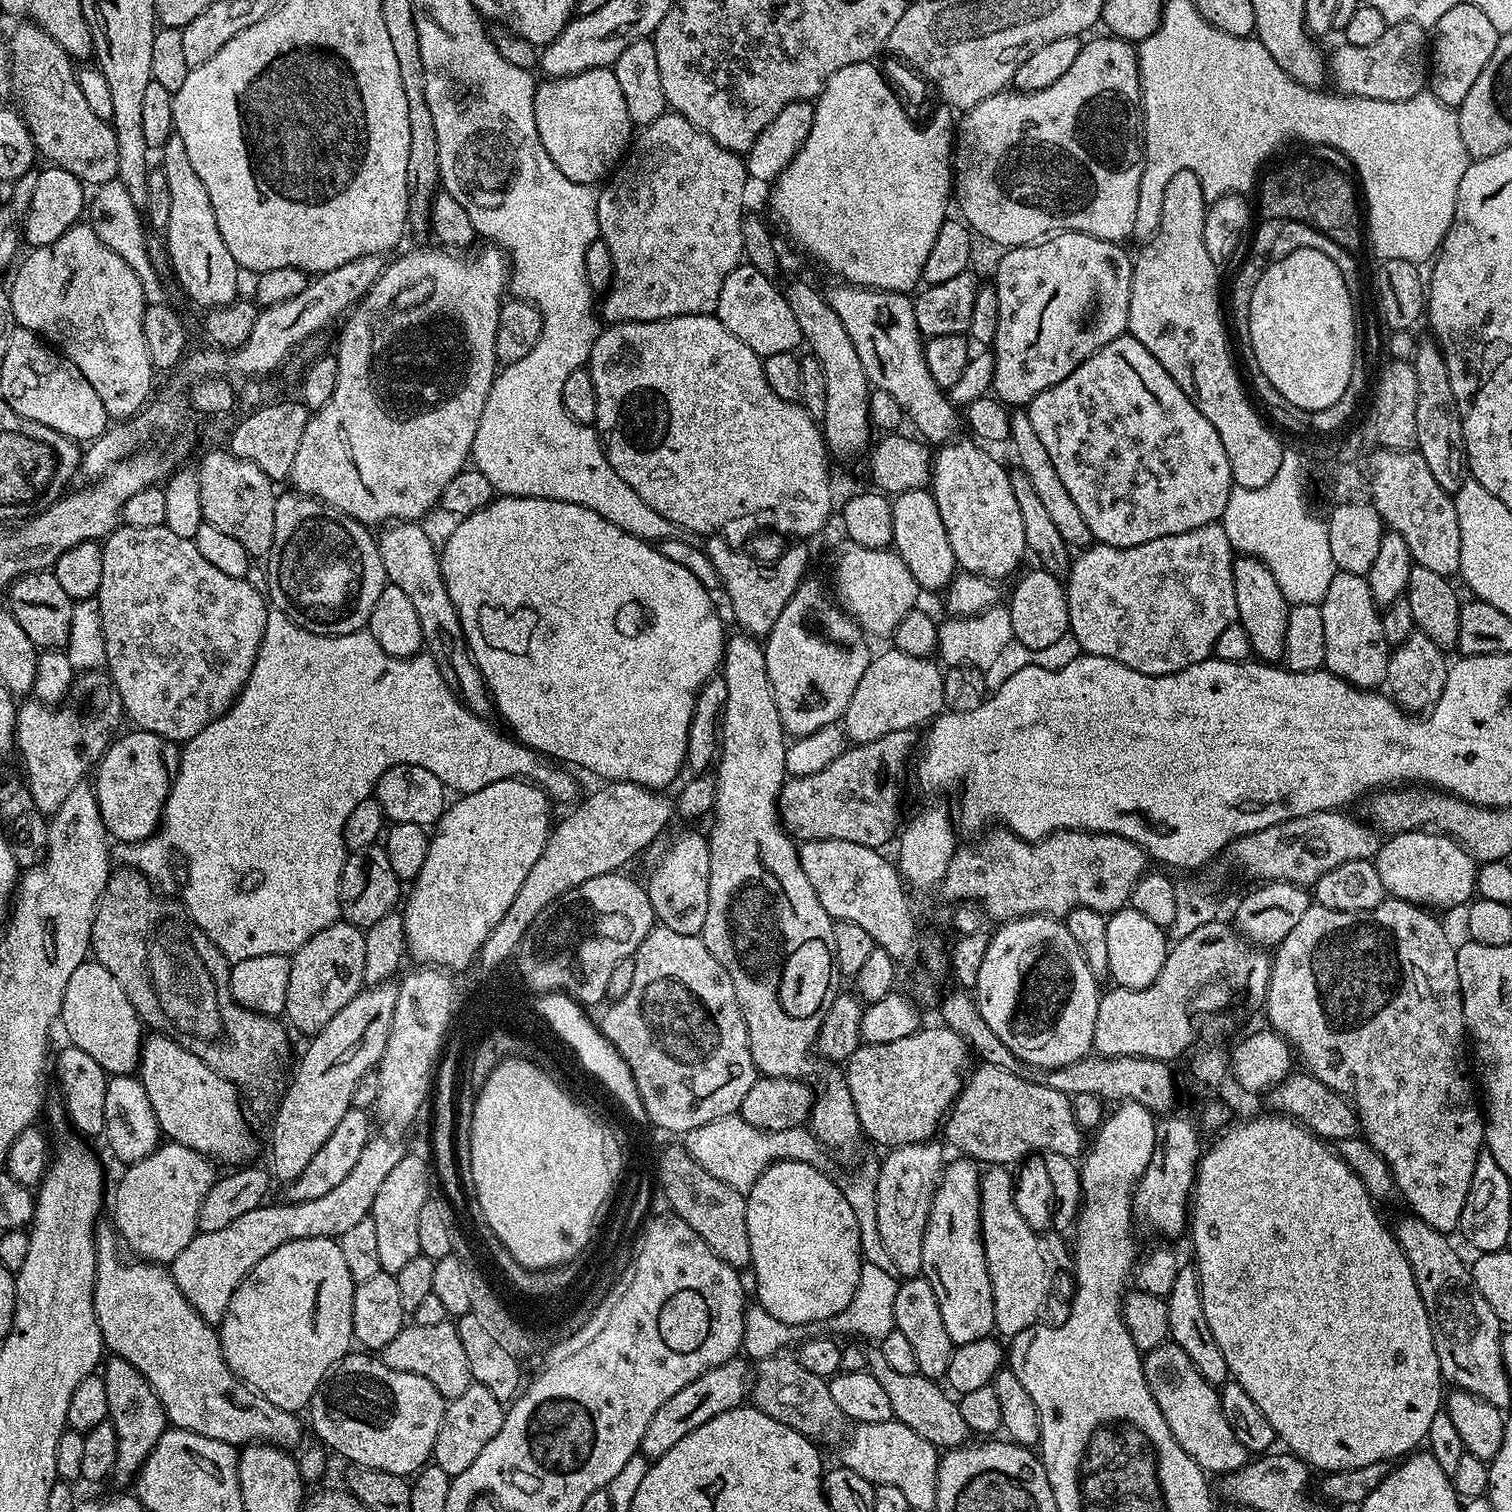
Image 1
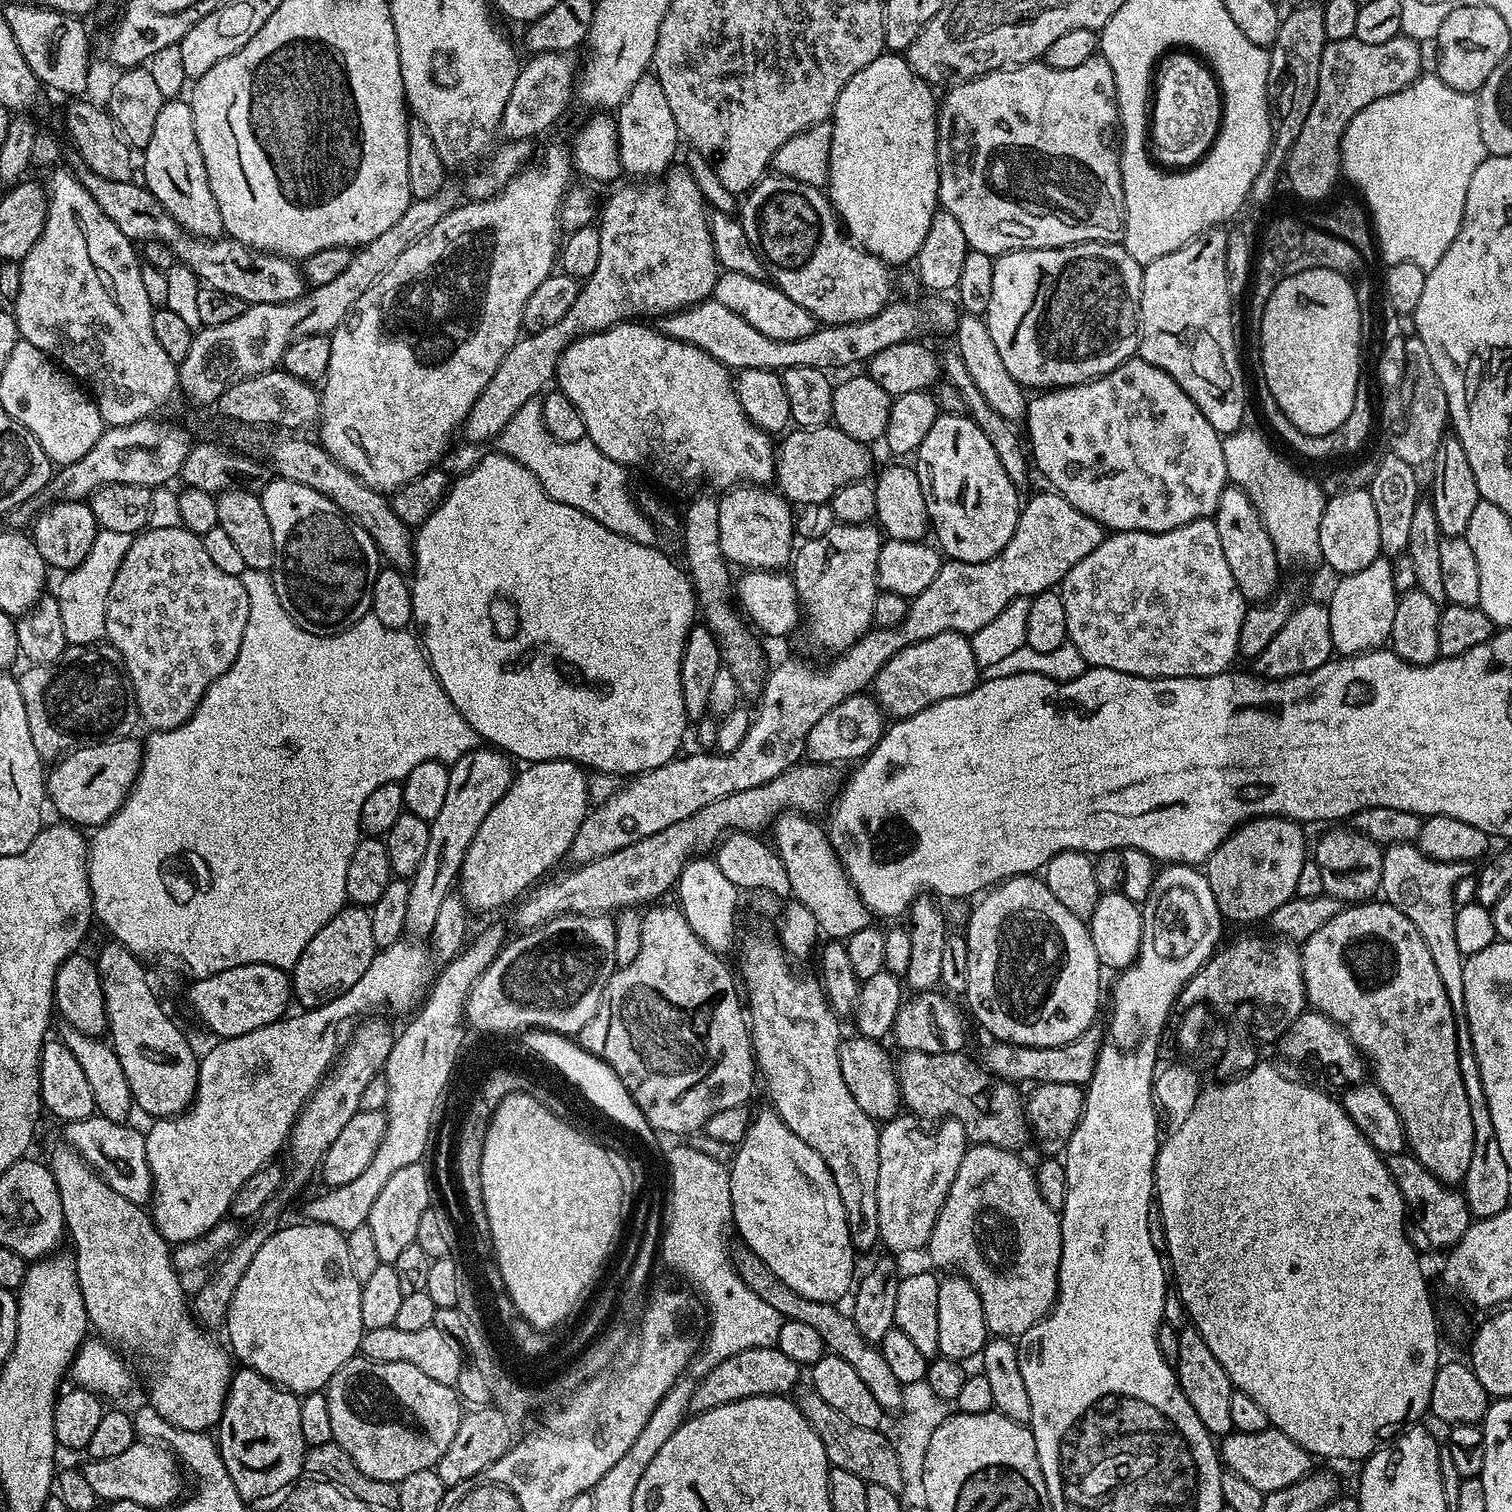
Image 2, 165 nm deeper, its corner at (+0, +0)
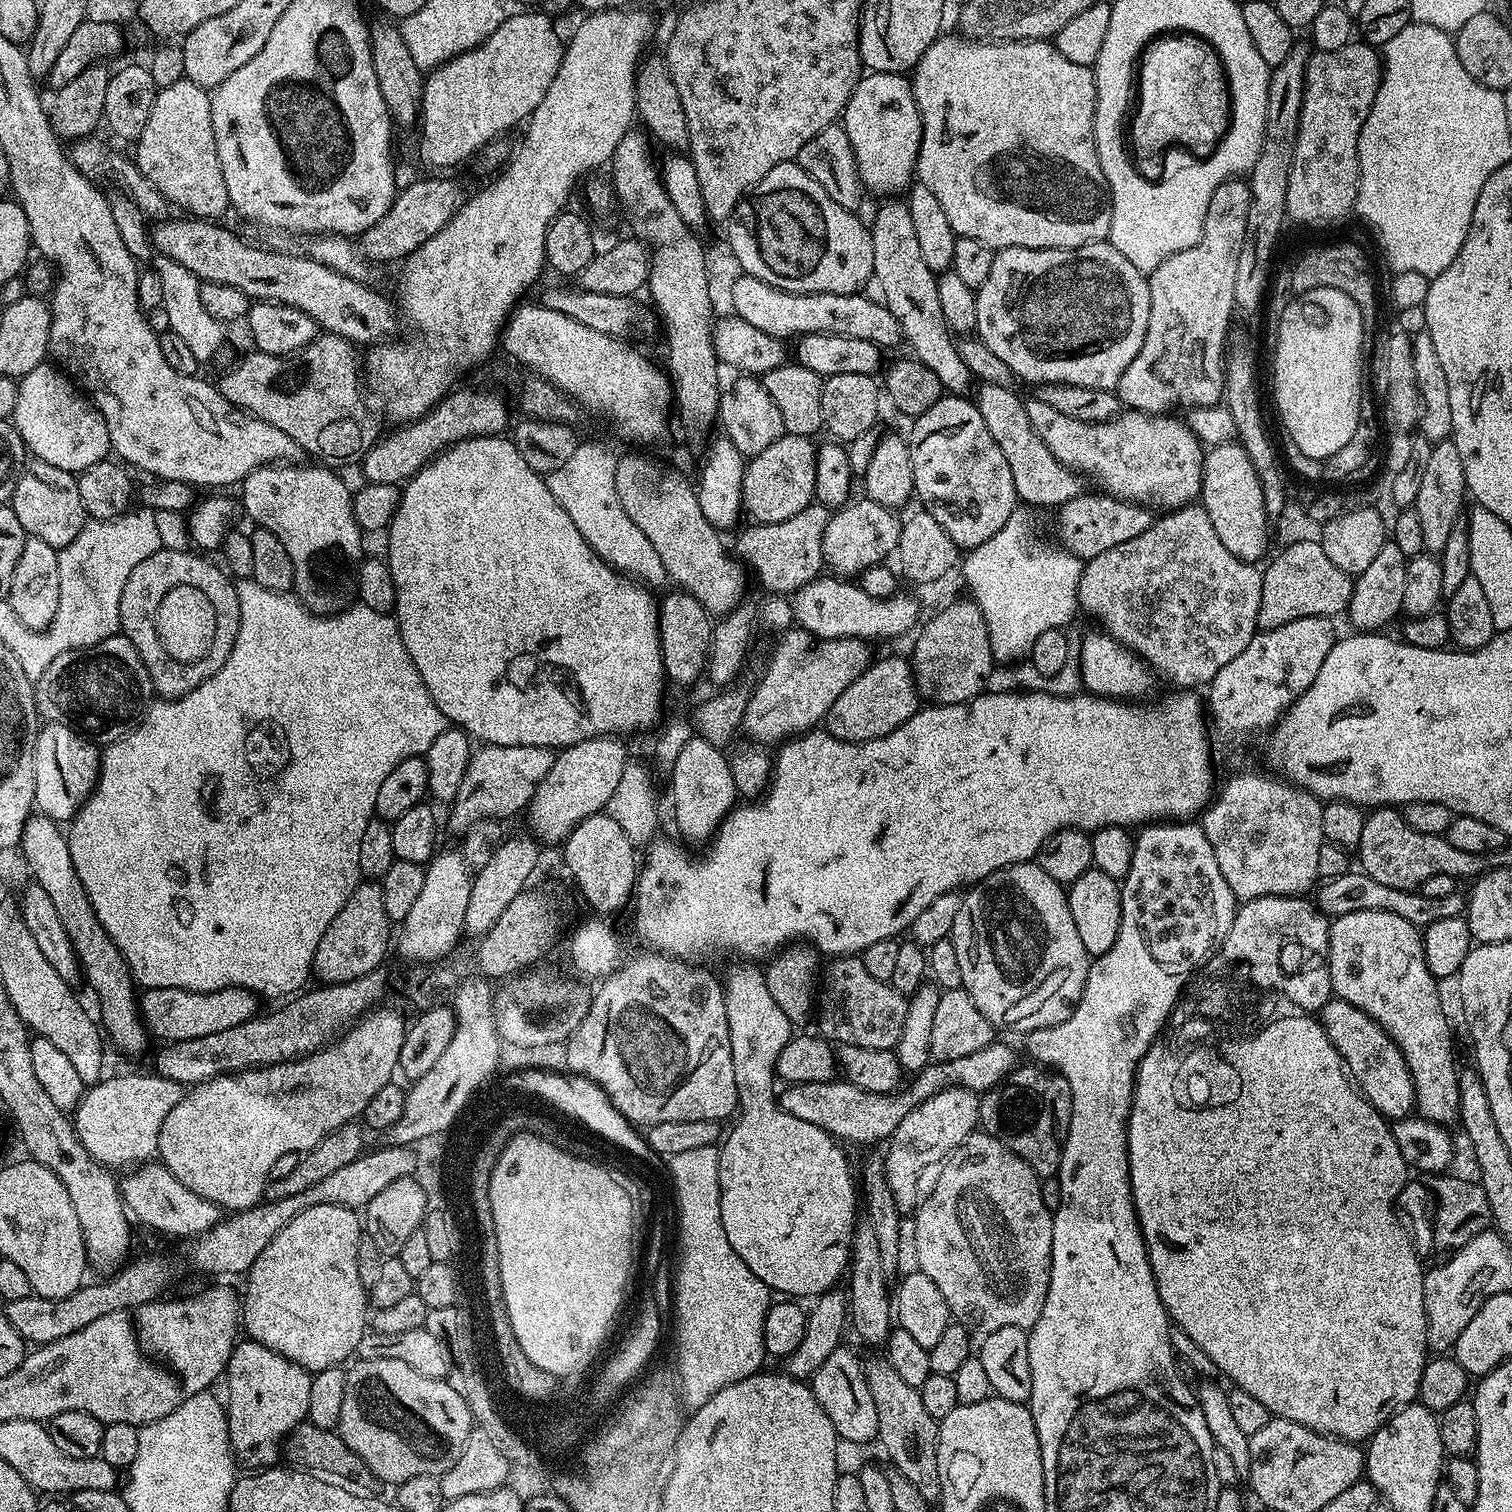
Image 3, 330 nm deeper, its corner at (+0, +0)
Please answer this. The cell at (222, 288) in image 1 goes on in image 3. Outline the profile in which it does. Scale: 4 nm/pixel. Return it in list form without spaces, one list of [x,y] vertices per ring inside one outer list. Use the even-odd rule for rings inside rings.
[[[187,78],[174,82],[174,86],[166,86],[156,93],[156,101],[150,110],[150,119],[146,122],[146,130],[142,130],[140,139],[135,141],[136,156],[134,163],[141,174],[157,188],[169,205],[181,208],[181,213],[192,218],[209,222],[219,221],[230,205],[226,194],[226,178],[222,178],[222,166],[216,153],[214,142],[214,126],[212,125],[212,97],[203,88],[199,88]]]

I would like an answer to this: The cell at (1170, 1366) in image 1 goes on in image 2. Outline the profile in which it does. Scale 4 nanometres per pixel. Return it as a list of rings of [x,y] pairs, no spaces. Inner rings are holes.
[[[1269,1426],[1258,1434],[1231,1431],[1219,1441],[1218,1451],[1223,1467],[1229,1472],[1238,1474],[1238,1478],[1246,1478],[1250,1486],[1262,1493],[1282,1490],[1282,1486],[1290,1486],[1313,1471],[1313,1457],[1304,1448],[1299,1448],[1294,1441],[1286,1438],[1286,1434]]]

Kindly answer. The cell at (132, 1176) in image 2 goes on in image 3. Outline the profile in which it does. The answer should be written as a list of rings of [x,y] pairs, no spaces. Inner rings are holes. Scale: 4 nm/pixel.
[[[145,1162],[133,1167],[125,1176],[128,1177],[119,1181],[120,1194],[124,1197],[125,1208],[137,1225],[145,1224],[164,1236],[195,1238],[219,1224],[222,1219],[222,1209],[217,1204],[182,1186],[182,1182],[178,1182],[178,1178],[174,1178],[174,1174],[170,1174],[164,1164]]]

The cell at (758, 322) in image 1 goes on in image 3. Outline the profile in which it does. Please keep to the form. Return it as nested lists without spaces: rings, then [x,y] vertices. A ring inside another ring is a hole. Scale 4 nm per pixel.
[[[743,274],[734,285],[733,310],[741,320],[758,326],[771,336],[799,338],[812,334],[830,334],[846,338],[862,338],[888,350],[901,343],[900,323],[879,299],[864,296],[860,292],[850,294],[810,294],[809,292],[783,292],[758,278]]]

